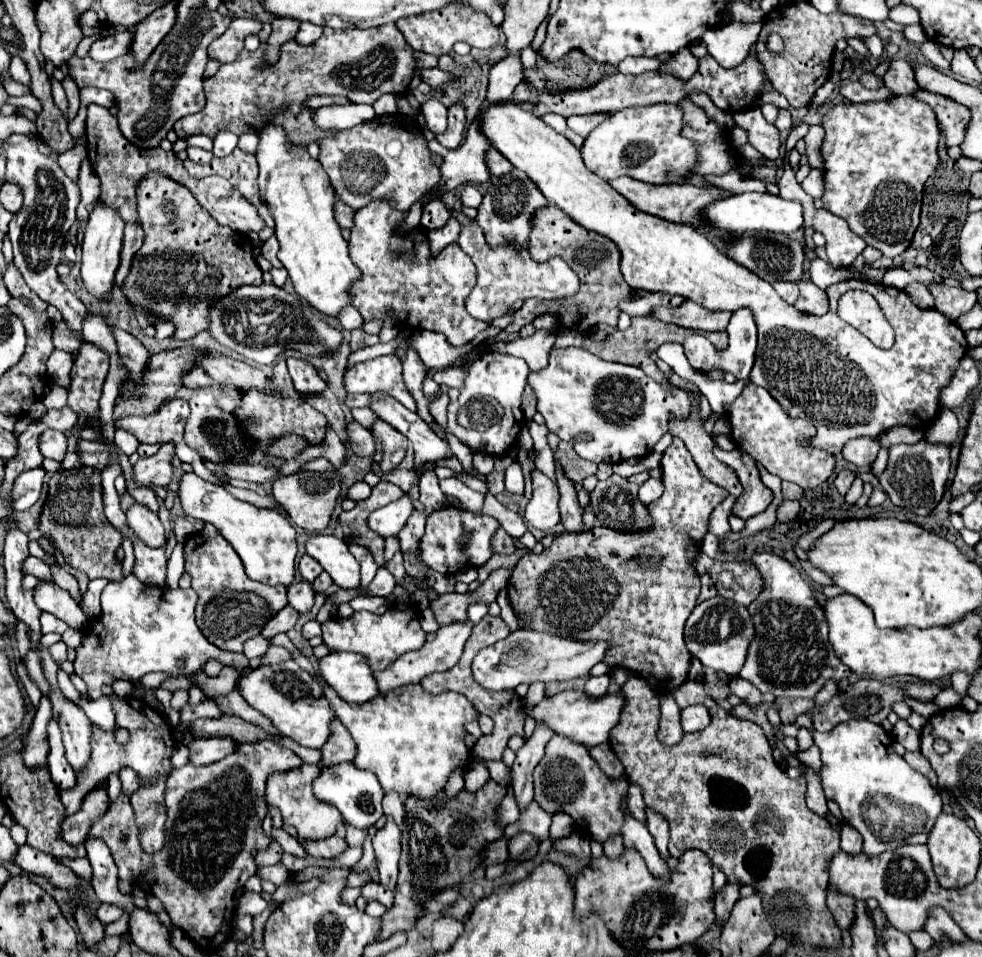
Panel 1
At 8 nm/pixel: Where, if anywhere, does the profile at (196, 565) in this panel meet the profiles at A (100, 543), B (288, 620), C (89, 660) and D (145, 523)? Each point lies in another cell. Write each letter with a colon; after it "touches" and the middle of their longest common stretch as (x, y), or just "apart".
A: apart
B: touches (273, 616)
C: touches (203, 633)
D: apart

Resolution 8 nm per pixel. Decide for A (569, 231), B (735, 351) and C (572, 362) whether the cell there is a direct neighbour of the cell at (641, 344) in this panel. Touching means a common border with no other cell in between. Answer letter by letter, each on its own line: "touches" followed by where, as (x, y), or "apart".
A: touches (575, 330)
B: touches (689, 335)
C: touches (617, 362)

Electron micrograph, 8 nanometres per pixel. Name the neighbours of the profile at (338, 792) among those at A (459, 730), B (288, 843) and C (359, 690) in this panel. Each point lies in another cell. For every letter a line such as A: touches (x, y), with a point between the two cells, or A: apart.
A: touches (369, 771)
B: apart
C: apart

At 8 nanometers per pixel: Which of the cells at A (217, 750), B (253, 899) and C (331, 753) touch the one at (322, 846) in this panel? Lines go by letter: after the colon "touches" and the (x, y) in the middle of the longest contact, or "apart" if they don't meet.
A: apart
B: apart
C: apart

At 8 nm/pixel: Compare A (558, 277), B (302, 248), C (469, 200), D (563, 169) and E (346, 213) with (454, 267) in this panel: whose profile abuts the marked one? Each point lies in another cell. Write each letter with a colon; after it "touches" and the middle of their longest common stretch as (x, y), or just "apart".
A: touches (473, 286)
B: touches (359, 269)
C: apart
D: apart
E: touches (354, 220)

